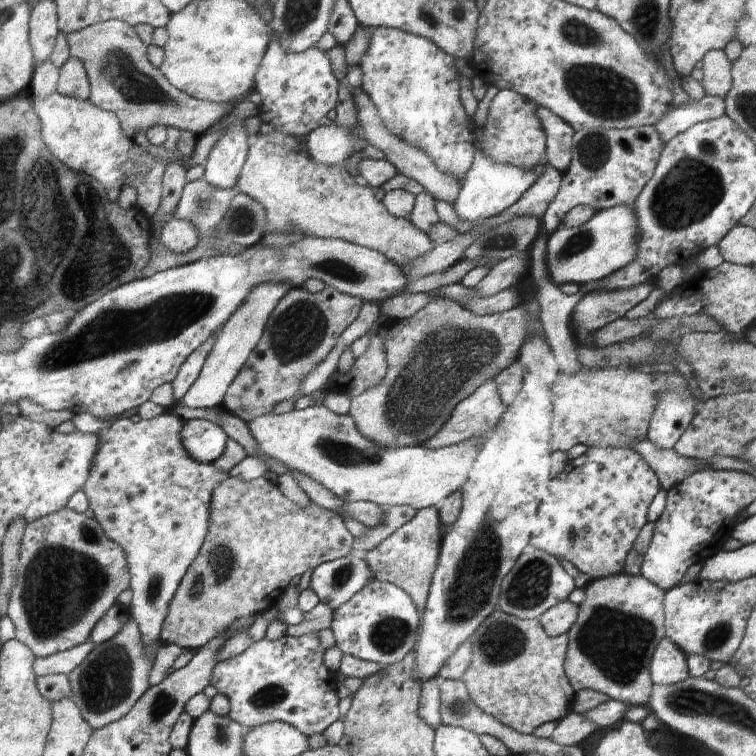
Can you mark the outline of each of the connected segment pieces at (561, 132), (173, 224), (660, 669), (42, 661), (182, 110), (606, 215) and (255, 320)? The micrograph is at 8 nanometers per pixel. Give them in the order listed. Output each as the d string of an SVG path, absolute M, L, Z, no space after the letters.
M539 106L536 116L547 135L546 164L565 172L572 162L572 144L575 130L550 109Z
M171 217L163 226L159 241L176 254L188 254L199 243L199 232L192 222Z
M664 638L651 659L651 680L660 686L670 686L690 677L687 656L679 645Z
M88 639L78 646L70 648L70 650L58 652L58 654L44 658L35 658L33 676L37 679L40 676L51 674L67 675L73 668L76 668L80 664L81 660L84 660L92 652L93 648L93 642Z
M108 19L90 25L66 36L70 56L84 64L91 83L90 101L98 108L114 112L119 117L124 134L132 139L136 132L146 131L154 124L168 128L204 135L206 130L220 122L232 108L233 103L218 104L198 100L177 89L164 76L159 67L152 66L147 56L147 45L131 24L123 20Z
M626 204L595 211L595 215L580 227L559 227L549 235L546 246L546 266L550 280L560 286L568 283L588 284L604 279L636 259L636 238L638 220L634 208Z
M262 282L253 290L247 300L223 325L220 336L216 344L212 347L211 354L207 356L203 364L199 378L191 386L191 390L180 400L181 404L188 408L220 408L223 399L226 398L227 388L234 382L236 376L242 370L244 363L250 358L256 344L259 344L263 332L266 330L268 319L271 318L272 311L278 306L280 300L291 289L288 284L272 284L272 282Z

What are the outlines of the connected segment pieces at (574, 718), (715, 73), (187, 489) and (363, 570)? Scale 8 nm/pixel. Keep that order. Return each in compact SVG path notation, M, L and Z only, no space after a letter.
M570 712L558 721L558 726L552 731L550 738L564 746L580 745L582 741L594 736L597 730L598 726L588 715Z
M724 50L708 51L702 62L702 84L708 96L722 97L728 95L734 85L731 76L731 61Z
M166 413L139 422L133 422L130 417L114 420L98 435L100 448L96 452L91 475L82 488L90 498L90 510L94 512L94 518L102 525L103 531L128 554L128 564L131 565L132 572L132 600L129 608L138 624L142 642L157 651L163 644L163 624L166 622L172 597L176 594L188 566L198 556L211 528L212 496L218 484L229 478L228 472L218 470L214 464L200 464L188 456L180 438L183 427L181 417Z
M348 554L317 566L312 572L309 588L320 602L328 603L336 610L372 583L374 578L367 560Z

